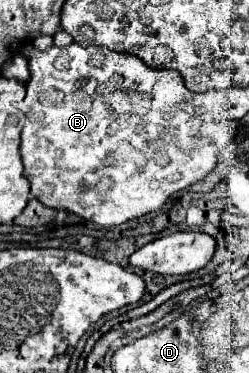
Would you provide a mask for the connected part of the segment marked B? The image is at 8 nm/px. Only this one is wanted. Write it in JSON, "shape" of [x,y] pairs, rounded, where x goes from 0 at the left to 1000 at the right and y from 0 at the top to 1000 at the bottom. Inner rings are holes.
{"shape":[[[285,118],[261,129],[205,123],[181,139],[133,134],[108,150],[108,161],[116,161],[116,182],[124,182],[124,214],[108,225],[108,257],[84,273],[84,295],[100,300],[100,338],[84,349],[84,397],[76,402],[84,402],[100,477],[124,493],[124,525],[189,558],[245,558],[245,563],[293,568],[293,574],[309,574],[341,590],[365,590],[382,601],[406,601],[406,606],[494,601],[518,584],[558,584],[574,574],[639,563],[695,515],[743,509],[751,499],[823,477],[871,434],[871,413],[896,397],[888,386],[920,381],[928,338],[912,322],[896,322],[880,311],[880,300],[896,295],[896,279],[904,279],[904,252],[880,241],[775,252],[767,241],[751,241],[735,209],[695,188],[606,188],[558,155],[542,155],[526,145],[454,139],[414,123],[341,123],[333,129],[317,118]]]}

